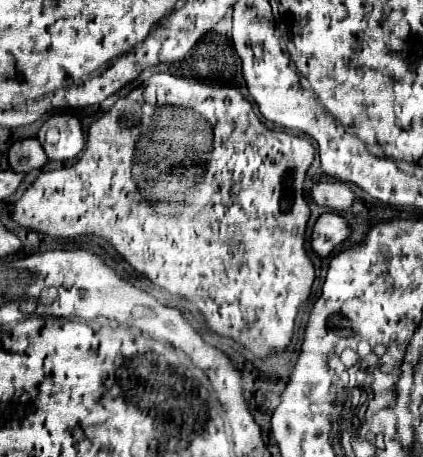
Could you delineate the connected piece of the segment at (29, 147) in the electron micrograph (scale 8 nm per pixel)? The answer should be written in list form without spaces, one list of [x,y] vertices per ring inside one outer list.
[[[26,137],[20,141],[14,141],[8,153],[10,167],[18,173],[28,173],[32,169],[40,169],[48,157],[36,137]]]

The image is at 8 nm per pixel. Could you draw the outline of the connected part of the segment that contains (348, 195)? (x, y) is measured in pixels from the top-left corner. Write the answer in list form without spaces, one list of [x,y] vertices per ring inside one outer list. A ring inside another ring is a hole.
[[[336,181],[336,183],[316,183],[310,189],[310,197],[318,203],[318,205],[328,205],[328,209],[334,211],[342,211],[348,209],[354,201],[354,193],[348,189],[348,185]]]

